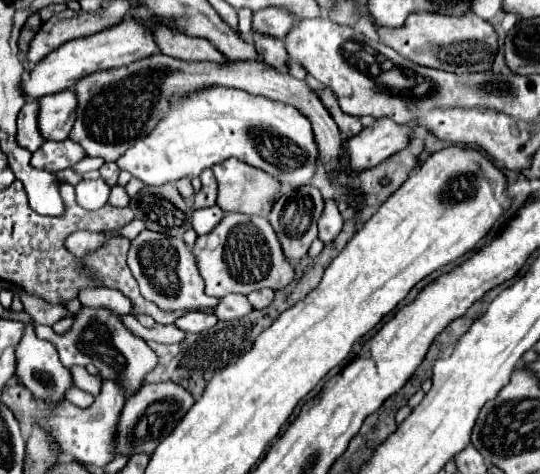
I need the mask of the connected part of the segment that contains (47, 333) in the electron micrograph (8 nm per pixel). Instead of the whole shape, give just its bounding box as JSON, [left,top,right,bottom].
[34,306,158,398]

